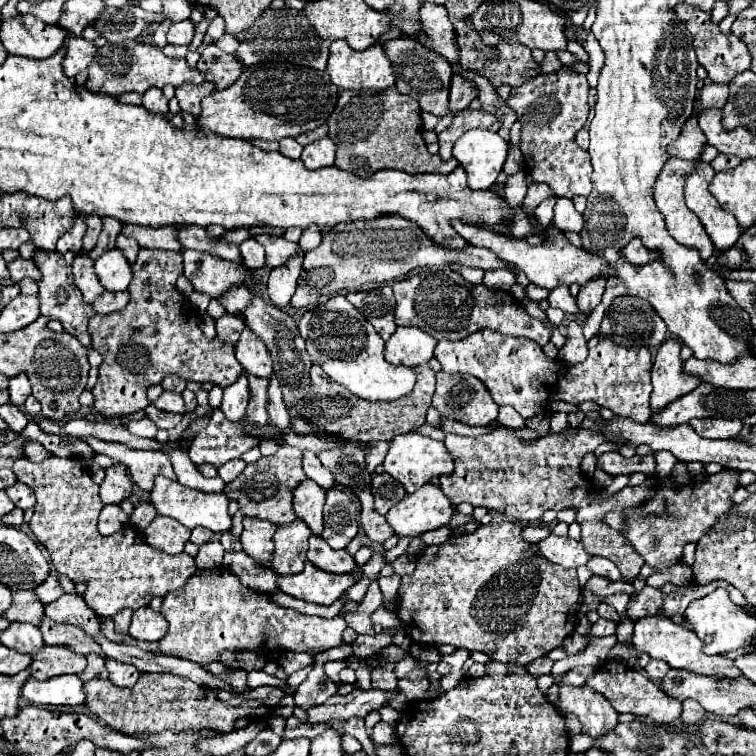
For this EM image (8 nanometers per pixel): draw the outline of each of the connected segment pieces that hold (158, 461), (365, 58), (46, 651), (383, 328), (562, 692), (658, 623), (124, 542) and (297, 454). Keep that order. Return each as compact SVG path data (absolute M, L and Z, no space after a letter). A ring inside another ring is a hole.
M91 436L82 437L81 439L95 453L109 455L109 457L117 459L119 463L123 463L129 469L131 479L147 493L151 493L153 479L157 475L163 475L167 479L177 479L175 473L173 473L171 461L169 461L169 457L163 451L135 451L135 449L129 449L127 445L105 443L105 441L99 441L99 439Z
M333 41L327 61L327 73L339 89L389 89L395 85L395 73L379 43L365 51L353 51L345 41Z
M45 645L41 653L33 653L33 677L37 681L45 681L47 677L81 673L87 667L87 659L83 655L71 653L65 647L49 647Z
M381 285L381 287L371 289L371 291L349 293L347 299L377 329L377 333L383 341L387 341L393 335L397 325L393 321L395 297L393 297L391 285Z
M557 679L555 683L559 685L559 701L555 707L561 713L577 715L583 723L583 733L601 737L617 725L619 713L609 705L609 701L605 701L605 697L601 697L601 693L587 689L587 685L573 687L561 683L561 679Z
M645 615L643 619L635 621L633 627L633 635L629 639L631 647L627 647L625 643L617 643L609 655L607 661L621 661L623 665L635 665L635 661L639 659L641 653L647 653L651 659L661 659L665 661L671 669L685 669L685 671L693 671L699 675L725 675L729 679L735 679L741 675L741 671L735 667L735 663L727 657L721 655L705 655L701 651L703 641L685 625L675 625L671 619L663 617L663 615Z
M49 457L43 463L31 463L17 459L13 471L37 495L35 513L29 523L33 535L49 551L57 573L67 575L73 583L89 585L83 597L99 615L113 617L125 607L133 611L147 607L153 597L165 597L169 591L181 589L197 571L193 557L157 551L129 525L111 537L101 537L97 531L97 517L102 509L99 485L91 481L89 469L81 461ZM81 497L89 501L79 501Z
M281 445L279 451L273 457L261 457L257 463L251 463L243 469L243 473L225 485L225 495L231 501L237 501L241 511L247 517L259 517L259 519L267 519L273 521L275 525L283 525L283 523L291 523L297 519L291 499L293 499L293 489L307 479L303 467L301 467L301 459L303 453L295 447L289 445Z

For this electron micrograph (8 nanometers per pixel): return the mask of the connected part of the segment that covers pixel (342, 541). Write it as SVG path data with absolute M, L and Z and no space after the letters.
M343 487L329 489L323 509L325 531L321 537L325 537L325 541L333 549L345 549L357 535L359 529L357 513L359 513L359 501L351 489Z

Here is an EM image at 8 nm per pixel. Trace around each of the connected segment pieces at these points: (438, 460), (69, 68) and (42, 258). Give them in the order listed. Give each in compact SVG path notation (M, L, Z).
M405 433L405 435L397 435L391 441L391 449L383 461L385 471L397 479L407 493L415 493L421 485L429 483L433 477L441 477L441 475L449 475L455 471L453 465L453 457L449 455L447 447L441 441L435 441L431 437L423 437L419 433Z
M69 37L67 43L67 55L63 59L63 69L67 77L75 77L79 71L87 69L97 55L97 49L91 41L83 37Z
M37 251L35 253L35 263L43 273L43 279L39 281L39 297L41 297L41 315L49 317L49 319L59 319L63 329L71 335L75 335L83 347L93 349L91 341L89 341L89 331L87 331L87 321L95 315L91 305L85 305L81 291L75 287L73 277L71 277L71 263L73 263L73 253L65 253L65 255L57 255L57 251L49 253L49 251Z

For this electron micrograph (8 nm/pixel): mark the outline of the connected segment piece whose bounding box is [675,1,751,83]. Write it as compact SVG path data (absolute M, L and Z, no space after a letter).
M679 1L675 5L675 17L677 17L677 21L685 23L689 33L693 35L697 61L707 69L707 75L713 83L729 83L735 75L739 75L751 67L751 53L749 53L747 45L741 43L741 39L735 33L727 33L727 35L721 33L719 23L711 21L711 13L691 7L685 1Z

